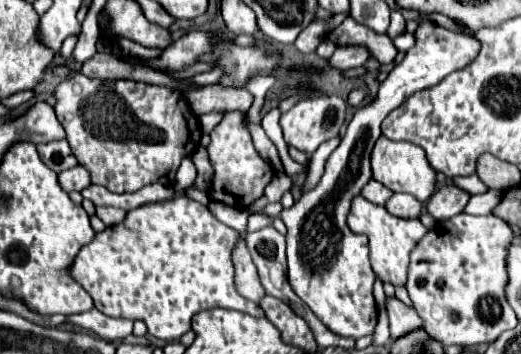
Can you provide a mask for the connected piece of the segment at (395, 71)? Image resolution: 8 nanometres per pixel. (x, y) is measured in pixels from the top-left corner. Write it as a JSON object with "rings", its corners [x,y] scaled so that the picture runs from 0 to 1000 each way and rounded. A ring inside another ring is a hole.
{"rings":[[[814,45],[802,51],[795,107],[798,124],[779,147],[775,169],[752,192],[745,220],[729,237],[718,282],[683,311],[653,412],[633,435],[626,486],[607,531],[583,542],[560,588],[541,593],[537,605],[553,644],[557,808],[622,910],[622,921],[653,949],[695,955],[714,944],[722,921],[722,853],[714,836],[718,774],[706,734],[706,672],[699,661],[679,661],[664,638],[664,610],[679,554],[687,554],[699,520],[714,503],[710,429],[729,390],[729,350],[783,271],[837,243],[837,232],[852,226],[871,198],[902,181],[921,147],[921,119],[914,107],[864,90]]]}

